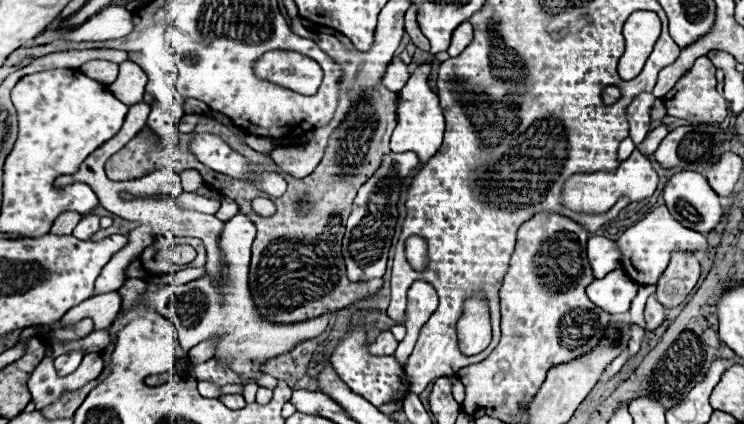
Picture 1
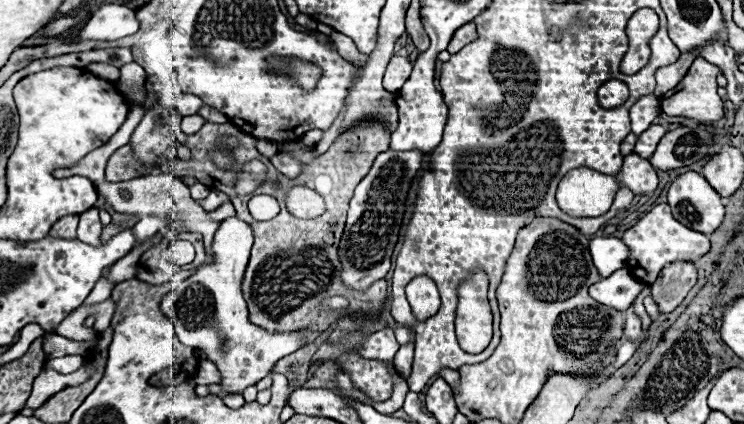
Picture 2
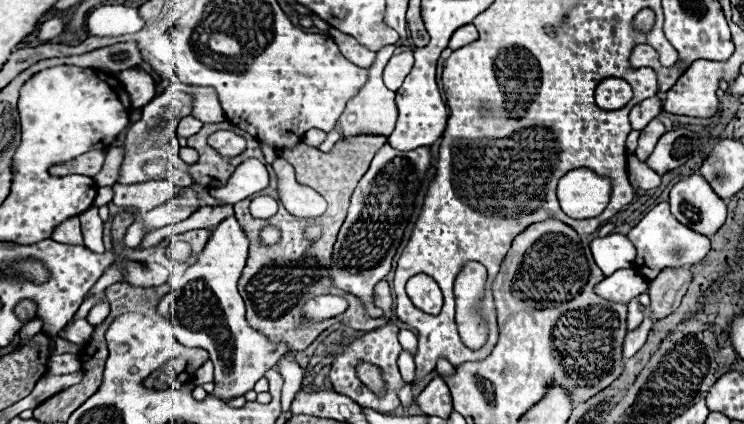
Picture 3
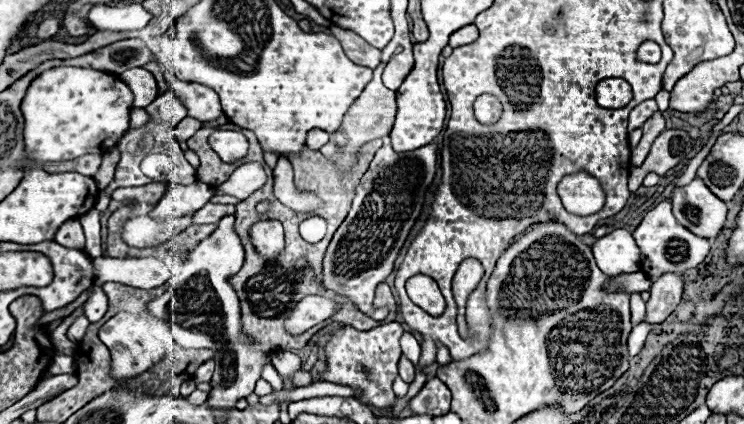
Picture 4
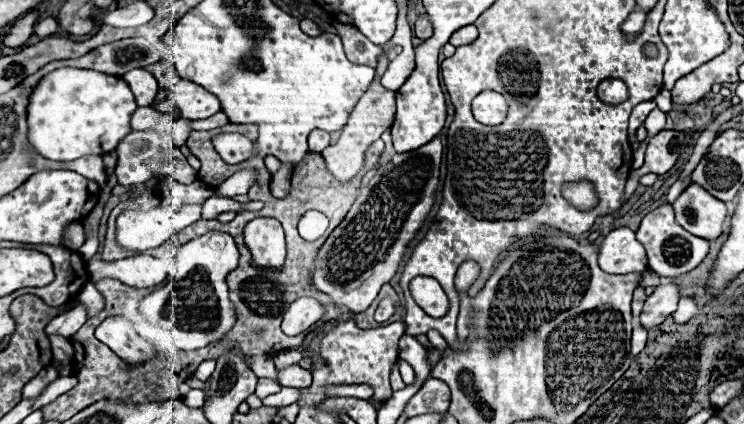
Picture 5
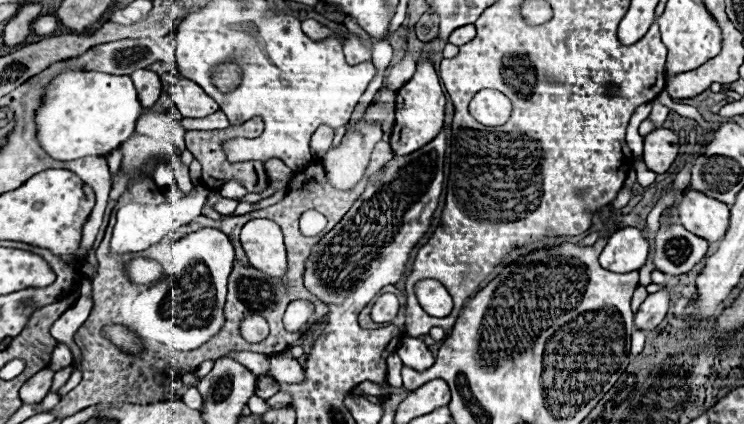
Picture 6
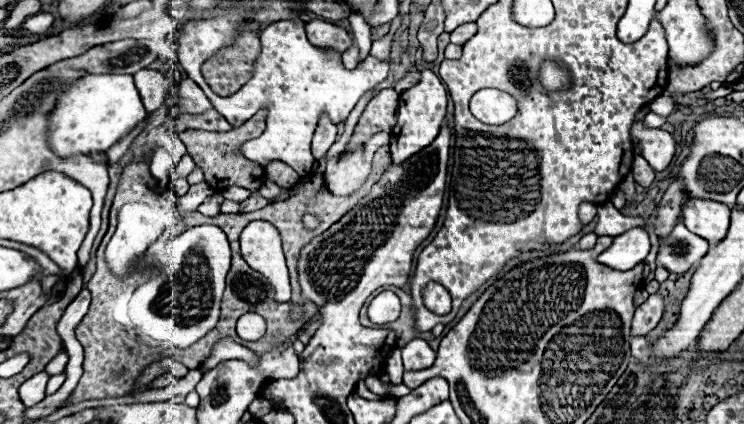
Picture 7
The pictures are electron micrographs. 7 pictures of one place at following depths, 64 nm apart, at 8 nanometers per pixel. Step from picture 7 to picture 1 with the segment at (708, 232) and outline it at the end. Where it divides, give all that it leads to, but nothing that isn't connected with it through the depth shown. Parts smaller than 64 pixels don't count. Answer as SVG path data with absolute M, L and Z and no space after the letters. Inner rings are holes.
M684 170L674 174L664 186L664 200L670 214L696 232L712 232L722 218L718 194L698 172Z

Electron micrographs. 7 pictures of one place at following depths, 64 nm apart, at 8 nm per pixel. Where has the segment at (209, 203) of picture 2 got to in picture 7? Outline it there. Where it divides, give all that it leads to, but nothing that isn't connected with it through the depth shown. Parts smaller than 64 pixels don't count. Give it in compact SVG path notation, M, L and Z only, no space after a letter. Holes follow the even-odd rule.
M230 186L230 188L226 188L226 190L222 192L222 196L228 198L228 200L234 200L234 202L244 202L244 200L250 196L250 190L240 188L240 186Z

